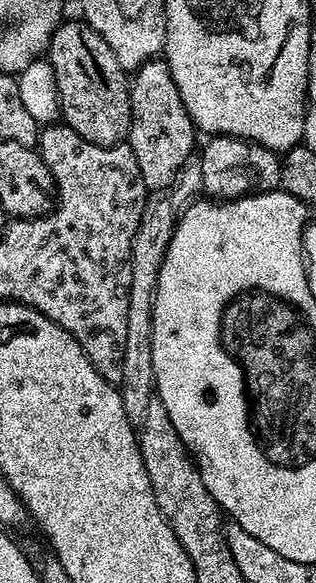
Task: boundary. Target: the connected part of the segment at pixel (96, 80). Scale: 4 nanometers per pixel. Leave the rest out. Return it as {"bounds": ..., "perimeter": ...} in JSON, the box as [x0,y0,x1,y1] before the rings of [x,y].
{"bounds":[49,22,131,145],"perimeter":[[[60,22],[51,35],[49,62],[57,77],[62,122],[93,145],[122,144],[131,133],[131,84],[128,72],[117,65],[113,49],[89,24]]]}

